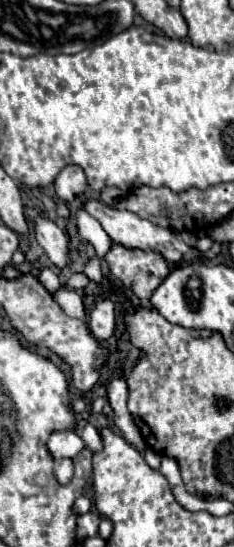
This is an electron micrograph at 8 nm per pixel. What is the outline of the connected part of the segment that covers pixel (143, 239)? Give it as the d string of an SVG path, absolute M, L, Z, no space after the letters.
M97 199L85 201L85 203L83 203L83 209L85 209L91 217L95 217L95 219L101 223L101 227L105 229L105 233L107 233L115 243L121 243L121 245L125 245L125 247L129 247L129 249L151 249L151 251L159 251L159 253L161 253L167 261L171 261L171 263L179 263L189 251L191 251L193 255L205 255L205 253L199 253L197 249L187 247L177 231L159 227L159 225L147 221L147 219L137 217L137 215L131 213L131 211L113 209L113 207L109 207L109 205L105 205L105 203L97 201Z

